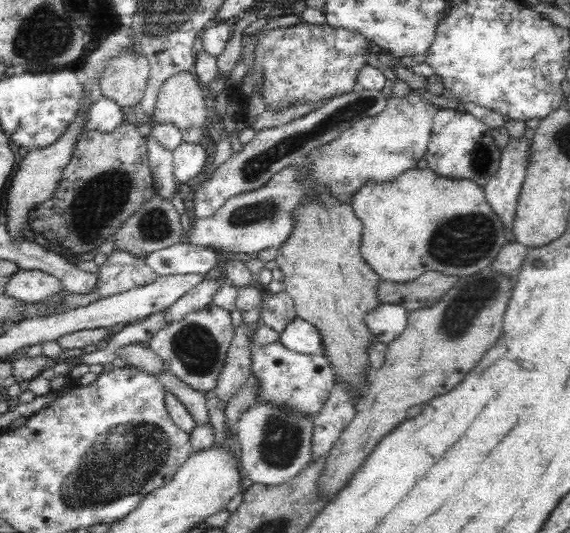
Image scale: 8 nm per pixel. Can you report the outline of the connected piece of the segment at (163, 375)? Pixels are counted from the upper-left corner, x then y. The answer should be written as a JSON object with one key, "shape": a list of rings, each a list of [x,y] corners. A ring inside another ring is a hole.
{"shape":[[[168,368],[150,372],[150,374],[156,378],[156,382],[162,386],[164,392],[174,394],[174,396],[188,408],[188,412],[192,414],[196,426],[210,422],[208,410],[206,410],[206,398],[204,398],[200,392],[192,390],[184,380],[180,380],[180,378],[178,378],[176,374],[172,374],[172,370],[168,370]]]}

